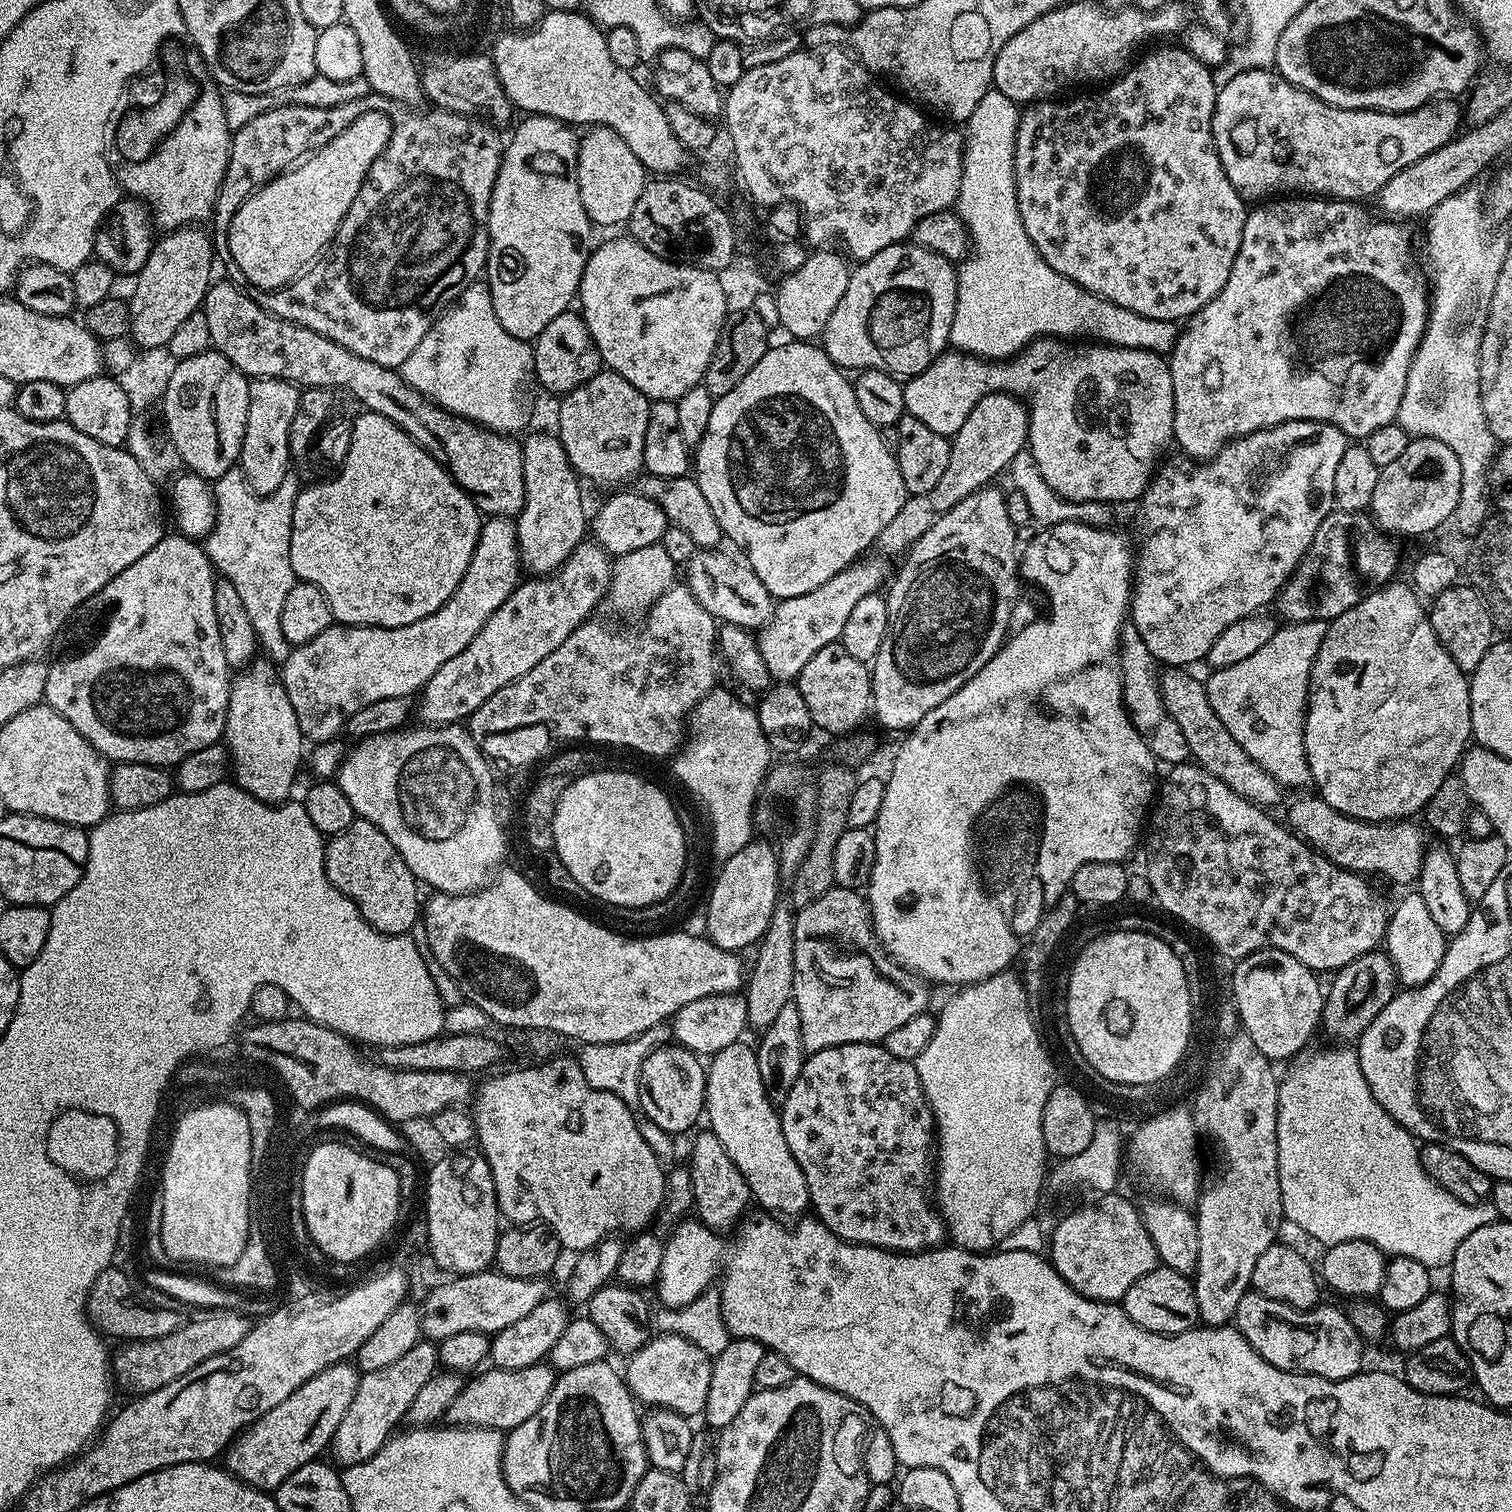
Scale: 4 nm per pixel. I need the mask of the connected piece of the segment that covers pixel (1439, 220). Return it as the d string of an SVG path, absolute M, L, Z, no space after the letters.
M1469 186L1464 191L1459 192L1457 196L1446 198L1446 202L1442 202L1433 212L1429 212L1426 217L1428 225L1424 228L1424 256L1422 252L1422 260L1426 265L1427 275L1430 277L1430 307L1428 309L1428 327L1424 330L1424 336L1420 339L1420 344L1416 348L1416 353L1412 359L1410 366L1410 374L1406 378L1406 390L1402 394L1402 406L1398 422L1408 431L1409 437L1415 438L1425 436L1426 438L1438 438L1438 442L1446 442L1446 446L1450 446L1450 450L1454 450L1454 454L1458 454L1458 463L1462 466L1462 490L1458 498L1458 506L1454 513L1454 525L1465 538L1471 538L1476 535L1485 520L1489 519L1488 500L1490 504L1490 473L1492 471L1492 461L1496 459L1498 451L1498 442L1494 438L1494 434L1490 430L1490 426L1486 422L1486 414L1482 410L1482 398L1480 397L1480 339L1484 333L1484 320L1488 317L1488 307L1492 301L1494 294L1494 286L1498 282L1498 274L1502 270L1502 262L1506 250L1510 247L1510 240L1504 236L1496 236L1492 240L1492 228L1489 217L1486 215L1486 204L1476 193L1475 187Z

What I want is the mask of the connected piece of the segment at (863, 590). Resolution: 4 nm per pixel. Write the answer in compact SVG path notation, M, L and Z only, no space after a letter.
M861 558L855 564L849 564L847 568L834 574L830 582L818 586L818 590L810 590L810 594L798 594L798 598L786 598L777 603L770 622L758 632L760 653L773 681L795 681L802 666L806 666L806 662L810 662L810 658L814 658L814 654L818 654L822 646L830 646L839 641L842 626L846 626L850 610L854 610L855 604L862 598L879 593L885 587L889 579L889 561L884 558L868 559Z

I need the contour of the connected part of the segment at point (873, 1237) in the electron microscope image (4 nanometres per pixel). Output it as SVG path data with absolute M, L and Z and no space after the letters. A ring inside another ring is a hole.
M880 1042L830 1046L826 1050L811 1053L805 1059L794 1086L790 1086L790 1090L782 1097L782 1104L784 1108L779 1109L782 1134L786 1134L786 1146L790 1146L790 1154L794 1154L798 1166L802 1166L802 1174L808 1183L811 1211L831 1232L838 1234L838 1238L848 1240L852 1244L865 1244L875 1248L888 1248L891 1252L906 1253L923 1252L945 1243L944 1217L940 1215L930 1191L934 1184L934 1168L930 1161L934 1156L936 1118L932 1115L931 1103L924 1096L924 1083L918 1078L918 1070L913 1061L894 1058L894 1054L884 1049L883 1043Z

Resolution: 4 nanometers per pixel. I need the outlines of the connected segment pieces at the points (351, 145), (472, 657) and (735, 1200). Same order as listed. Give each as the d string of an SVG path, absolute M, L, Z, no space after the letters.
M369 110L353 124L346 126L346 130L342 130L342 134L338 134L338 138L334 138L327 146L315 149L291 172L277 176L265 188L259 188L251 198L242 202L230 222L230 254L234 254L238 270L242 270L245 281L252 288L283 288L307 272L324 255L328 245L336 239L338 226L346 218L354 198L358 198L364 179L368 177L377 158L384 153L384 147L391 137L392 120L387 111Z
M586 538L570 554L570 558L566 558L566 562L562 562L562 566L558 566L553 572L549 572L547 576L528 578L517 584L514 591L510 594L510 598L506 598L506 602L502 602L502 606L498 606L498 610L494 610L494 614L490 614L486 626L482 626L482 630L478 630L478 634L474 634L474 642L470 642L470 646L466 646L466 650L462 650L462 654L454 654L454 658L450 658L450 662L445 662L434 673L434 678L430 678L430 682L426 682L426 686L420 689L418 693L418 699L420 699L420 704L418 700L418 712L420 708L419 723L424 726L443 726L446 724L460 724L461 722L467 721L468 717L476 713L478 706L482 706L482 702L486 702L486 698L490 698L490 694L498 694L498 690L502 690L502 686L506 686L510 682L522 678L522 674L534 670L534 666L538 666L538 662L542 662L542 658L546 658L546 654L554 654L554 650L558 650L558 646L562 646L562 642L566 642L566 638L570 638L570 634L574 634L574 630L578 630L578 626L586 623L589 617L595 613L592 611L599 604L602 604L602 601L607 597L608 587L612 581L613 563L613 557L608 554L607 550L596 543L594 539Z
M703 1130L692 1140L692 1203L695 1215L701 1224L724 1234L735 1229L745 1219L748 1204L752 1200L752 1191L748 1188L746 1178L734 1166L734 1158L726 1154L726 1146L718 1142L718 1134Z

